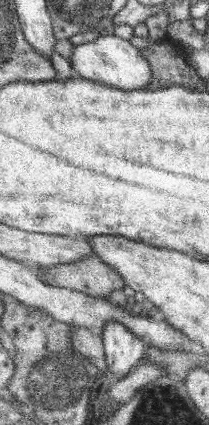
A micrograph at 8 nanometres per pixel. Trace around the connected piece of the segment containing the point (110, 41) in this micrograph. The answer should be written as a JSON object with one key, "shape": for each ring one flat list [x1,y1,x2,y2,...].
{"shape":[[104,33,95,40,73,46,71,62,81,78,123,91,146,90,153,77,151,63,141,49,130,40,112,33]]}

